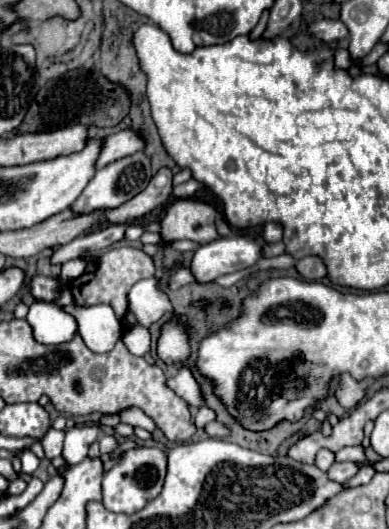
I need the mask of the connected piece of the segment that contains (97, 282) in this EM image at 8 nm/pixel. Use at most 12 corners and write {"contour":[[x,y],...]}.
{"contour":[[127,245],[73,283],[75,303],[107,303],[123,319],[127,293],[153,259]]}

